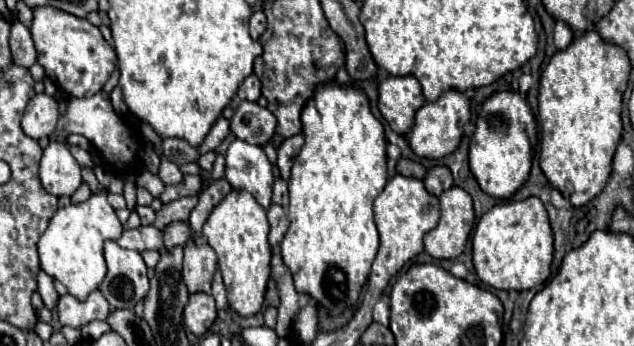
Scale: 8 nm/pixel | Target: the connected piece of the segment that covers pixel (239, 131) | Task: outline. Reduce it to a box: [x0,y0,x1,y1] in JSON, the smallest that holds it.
[231,102,275,146]

